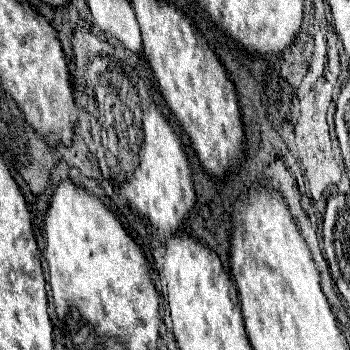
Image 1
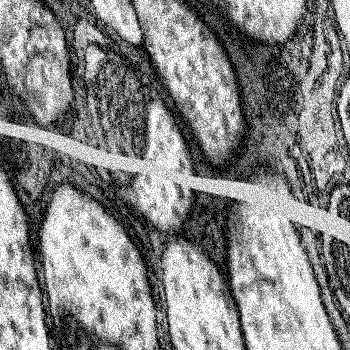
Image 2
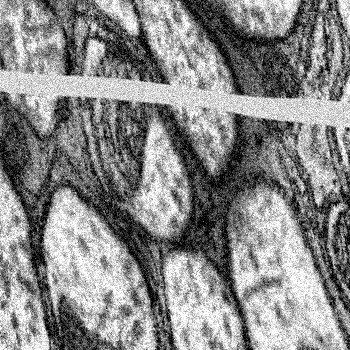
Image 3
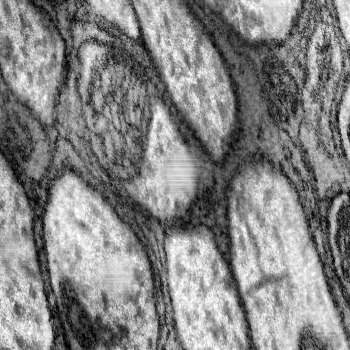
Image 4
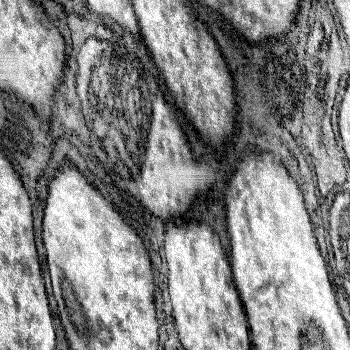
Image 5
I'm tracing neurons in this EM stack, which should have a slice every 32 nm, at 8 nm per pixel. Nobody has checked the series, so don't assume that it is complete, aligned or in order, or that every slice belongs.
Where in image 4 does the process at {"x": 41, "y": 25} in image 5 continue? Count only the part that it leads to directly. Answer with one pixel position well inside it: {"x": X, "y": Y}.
{"x": 31, "y": 54}

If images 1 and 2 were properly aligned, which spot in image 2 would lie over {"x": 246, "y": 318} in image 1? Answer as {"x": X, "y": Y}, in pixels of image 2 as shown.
{"x": 243, "y": 328}

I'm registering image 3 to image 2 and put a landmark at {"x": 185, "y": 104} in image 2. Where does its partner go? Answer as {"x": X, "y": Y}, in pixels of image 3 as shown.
{"x": 182, "y": 120}

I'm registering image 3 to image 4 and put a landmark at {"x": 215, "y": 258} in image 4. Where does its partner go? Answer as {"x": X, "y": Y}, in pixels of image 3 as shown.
{"x": 213, "y": 272}

